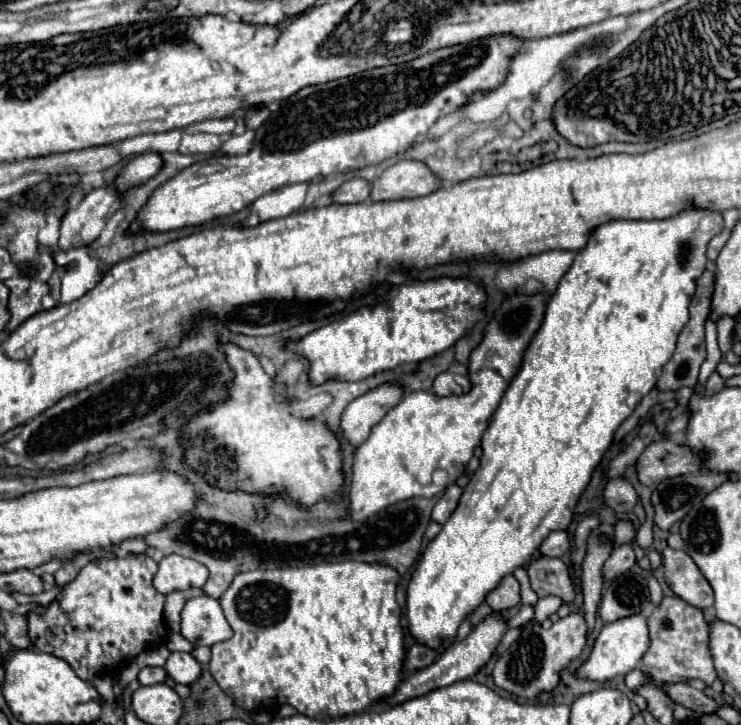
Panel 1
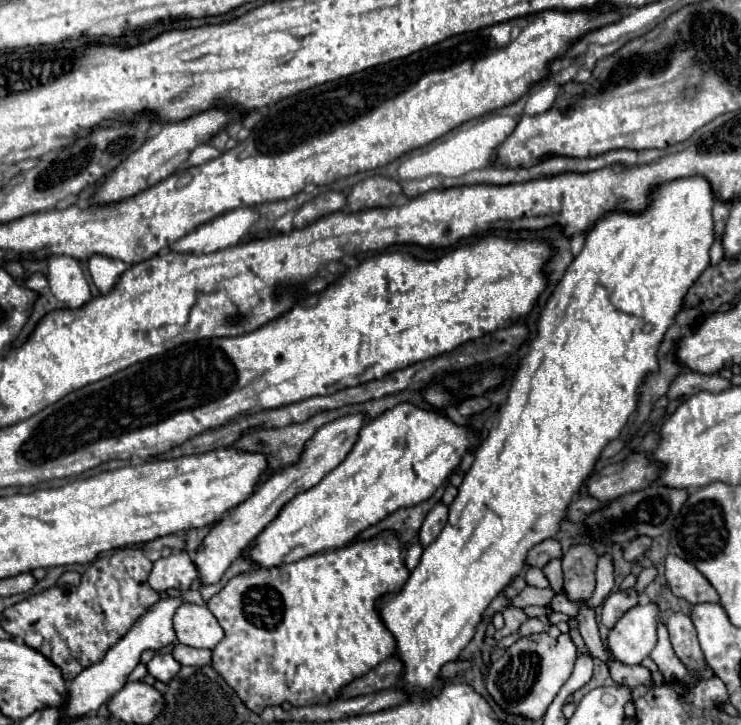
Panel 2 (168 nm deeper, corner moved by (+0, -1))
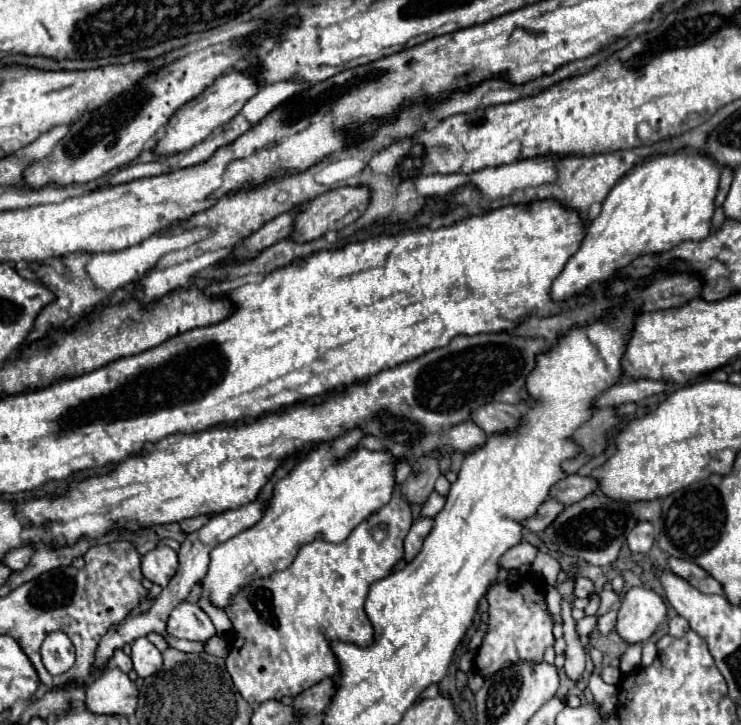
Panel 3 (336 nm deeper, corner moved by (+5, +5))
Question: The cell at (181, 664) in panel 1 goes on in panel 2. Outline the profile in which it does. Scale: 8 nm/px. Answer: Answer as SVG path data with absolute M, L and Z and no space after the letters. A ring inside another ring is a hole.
M157 654L149 664L147 670L151 676L155 676L161 682L169 682L173 680L173 676L177 676L177 672L181 670L181 664L173 658L173 654Z

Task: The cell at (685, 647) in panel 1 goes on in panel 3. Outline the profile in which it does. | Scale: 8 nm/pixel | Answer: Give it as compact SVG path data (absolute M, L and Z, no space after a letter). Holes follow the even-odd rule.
M676 616L676 618L672 618L670 620L670 628L668 628L668 632L672 634L672 636L676 636L676 638L680 638L680 636L684 636L686 632L688 632L688 622L682 618L682 616Z

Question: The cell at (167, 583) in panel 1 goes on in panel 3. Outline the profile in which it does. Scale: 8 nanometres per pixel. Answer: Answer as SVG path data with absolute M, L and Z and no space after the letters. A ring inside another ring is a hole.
M156 546L142 558L142 574L148 578L152 584L158 586L168 586L170 578L178 570L178 556L172 548L168 546Z

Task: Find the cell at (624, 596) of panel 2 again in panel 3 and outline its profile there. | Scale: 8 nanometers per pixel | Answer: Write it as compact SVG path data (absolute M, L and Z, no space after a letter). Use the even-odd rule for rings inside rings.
M610 610L598 620L598 630L602 632L602 636L608 636L614 630L614 626L616 626L616 610Z

